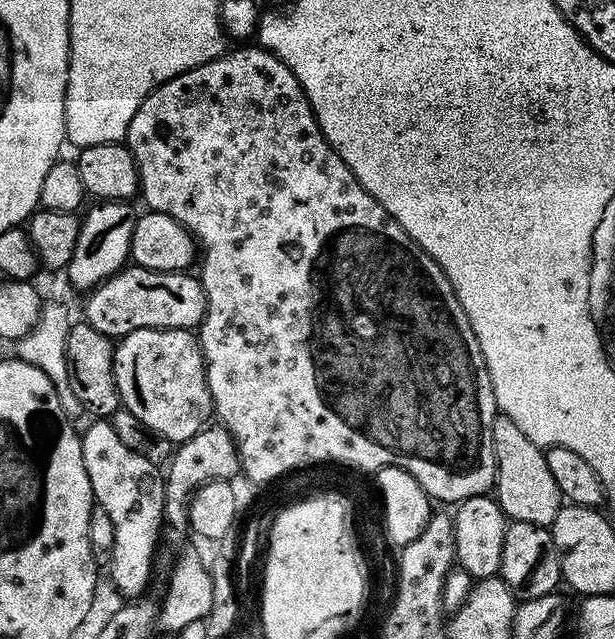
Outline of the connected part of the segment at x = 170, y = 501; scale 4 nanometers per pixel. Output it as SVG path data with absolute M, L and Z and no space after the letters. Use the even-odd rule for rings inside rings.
M205 426L190 439L177 443L166 464L164 476L164 522L166 540L172 544L185 543L190 532L188 523L188 508L192 505L192 496L201 484L209 484L212 480L233 479L232 475L239 473L239 454L231 434L223 426Z

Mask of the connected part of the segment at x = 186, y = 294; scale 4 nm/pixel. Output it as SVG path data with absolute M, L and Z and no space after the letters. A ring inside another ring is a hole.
M131 265L105 280L89 296L84 312L87 325L109 338L119 338L136 329L197 329L204 320L204 288L188 272L156 272Z

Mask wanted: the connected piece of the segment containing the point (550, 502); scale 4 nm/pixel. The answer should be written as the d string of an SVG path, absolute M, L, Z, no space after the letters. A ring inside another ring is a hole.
M503 414L494 418L490 438L496 459L494 499L500 504L505 517L509 521L530 522L539 528L548 528L560 512L562 497L558 482L554 482L550 474L550 466L546 466L545 449L539 448L533 437L522 434L518 425Z

